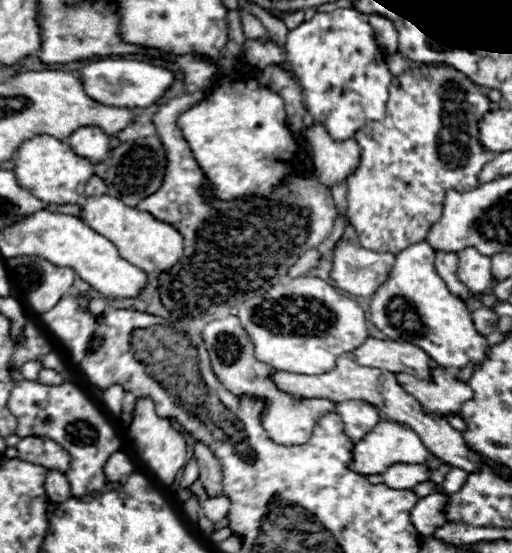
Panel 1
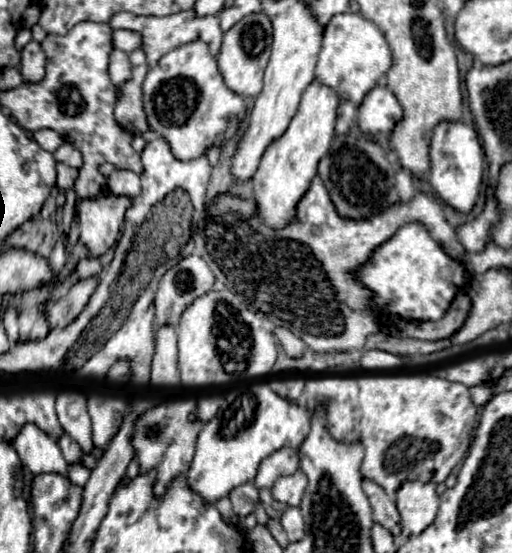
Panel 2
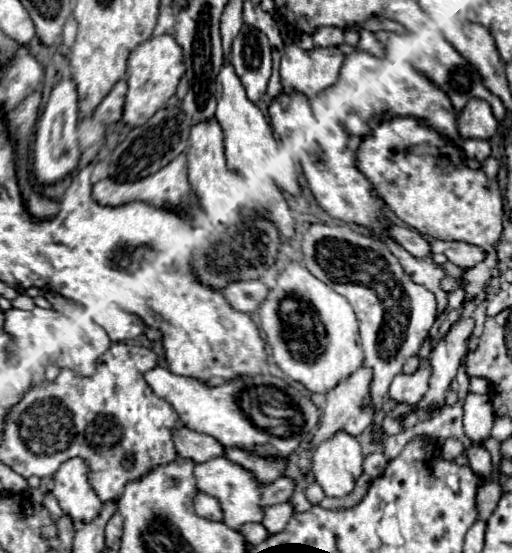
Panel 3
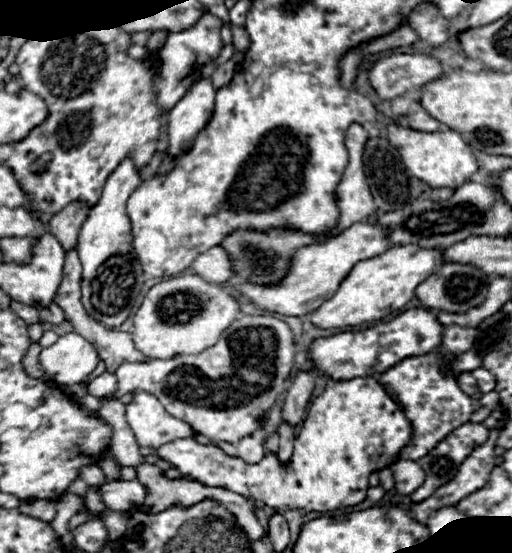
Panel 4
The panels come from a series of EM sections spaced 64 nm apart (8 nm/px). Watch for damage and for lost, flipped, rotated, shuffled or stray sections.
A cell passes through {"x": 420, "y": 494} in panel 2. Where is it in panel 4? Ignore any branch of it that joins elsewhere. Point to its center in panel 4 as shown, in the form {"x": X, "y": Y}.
{"x": 2, "y": 118}

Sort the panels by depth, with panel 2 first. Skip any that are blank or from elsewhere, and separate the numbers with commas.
2, 1, 3, 4

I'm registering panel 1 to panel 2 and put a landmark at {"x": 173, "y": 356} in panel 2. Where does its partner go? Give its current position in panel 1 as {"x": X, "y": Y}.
{"x": 288, "y": 376}

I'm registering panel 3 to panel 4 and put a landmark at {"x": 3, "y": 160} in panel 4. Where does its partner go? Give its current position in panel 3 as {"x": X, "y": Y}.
{"x": 117, "y": 498}

